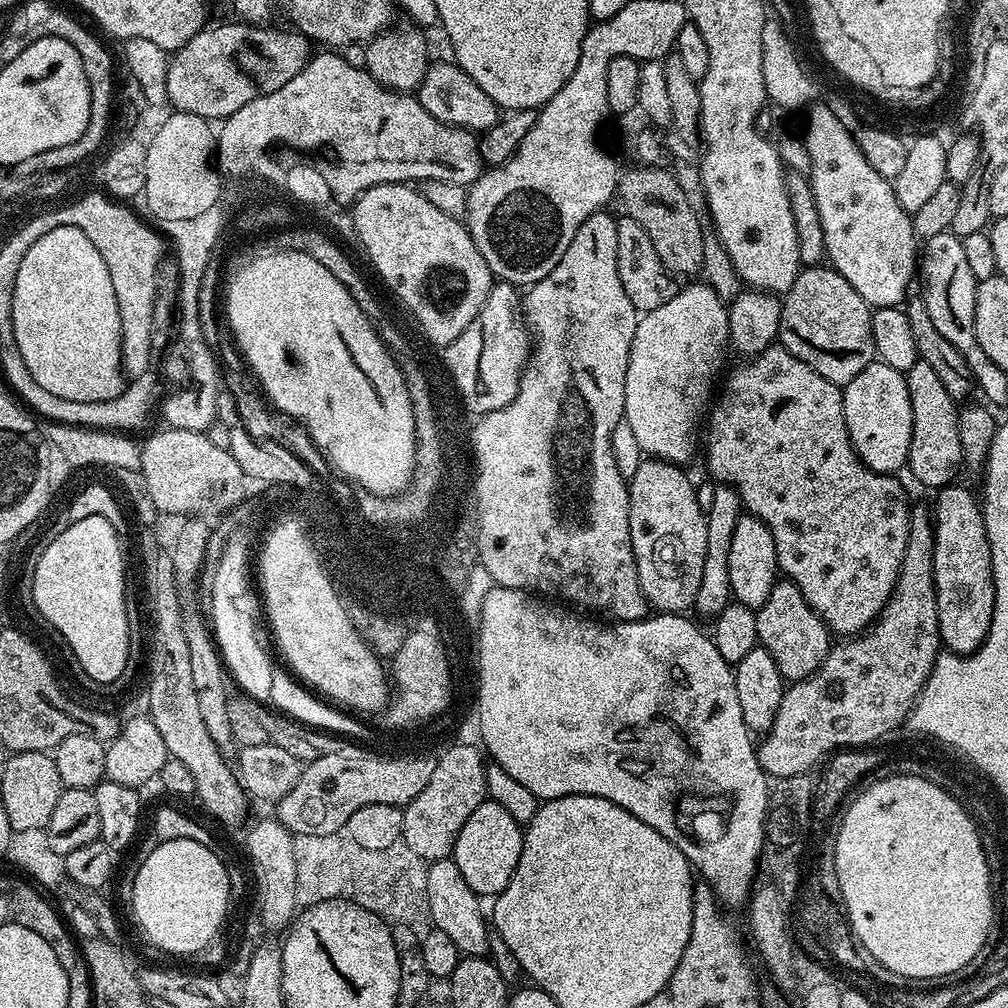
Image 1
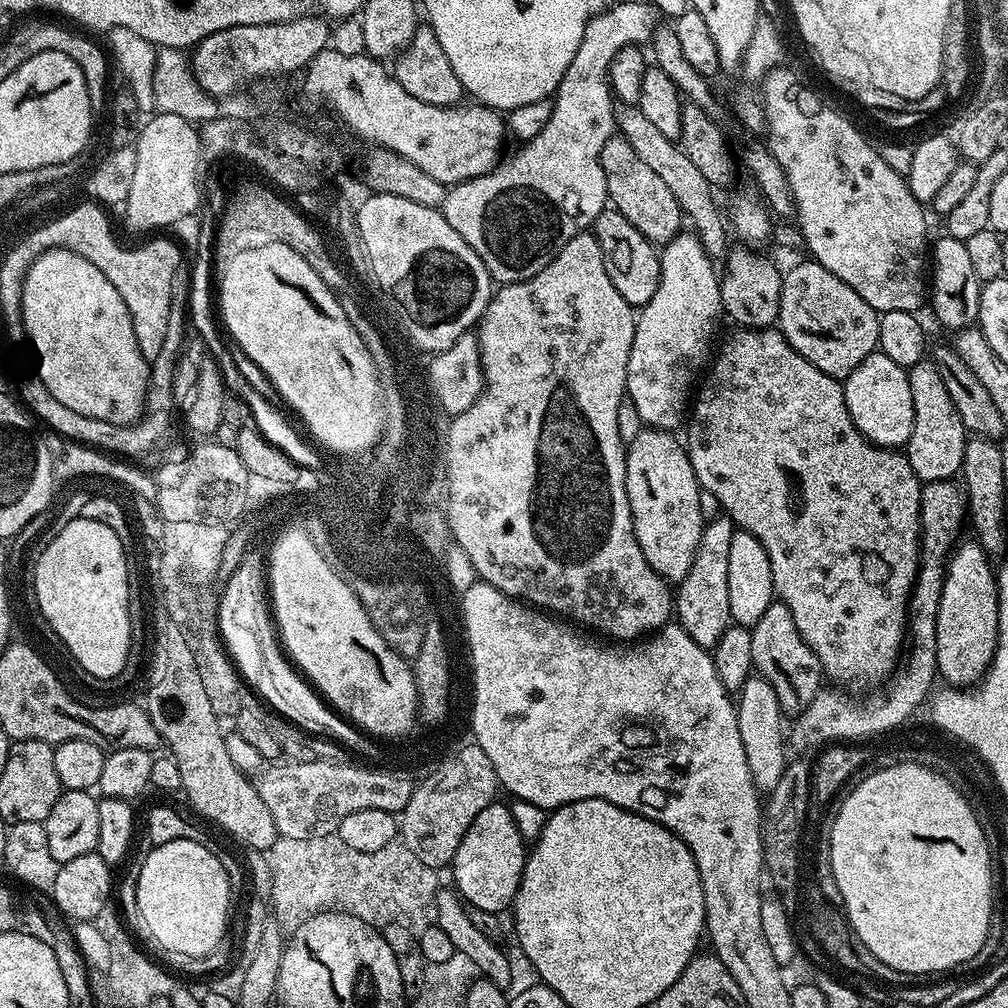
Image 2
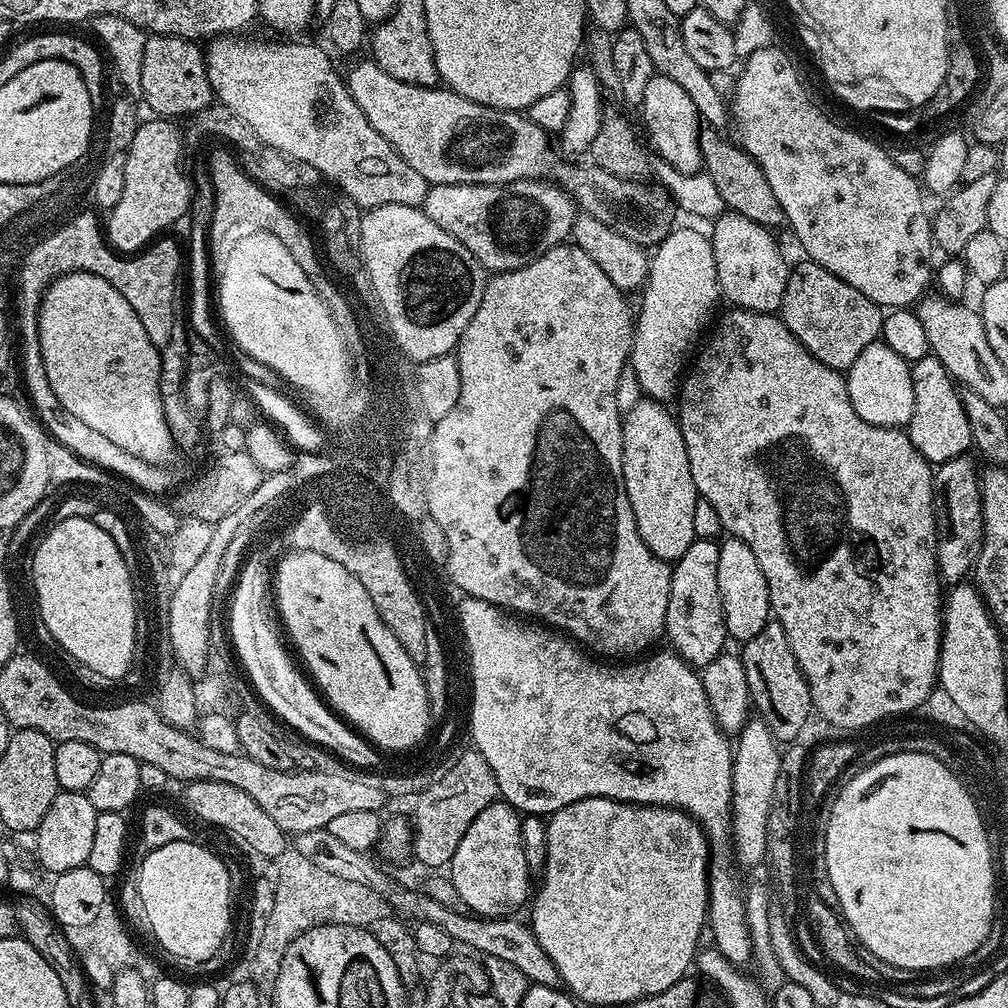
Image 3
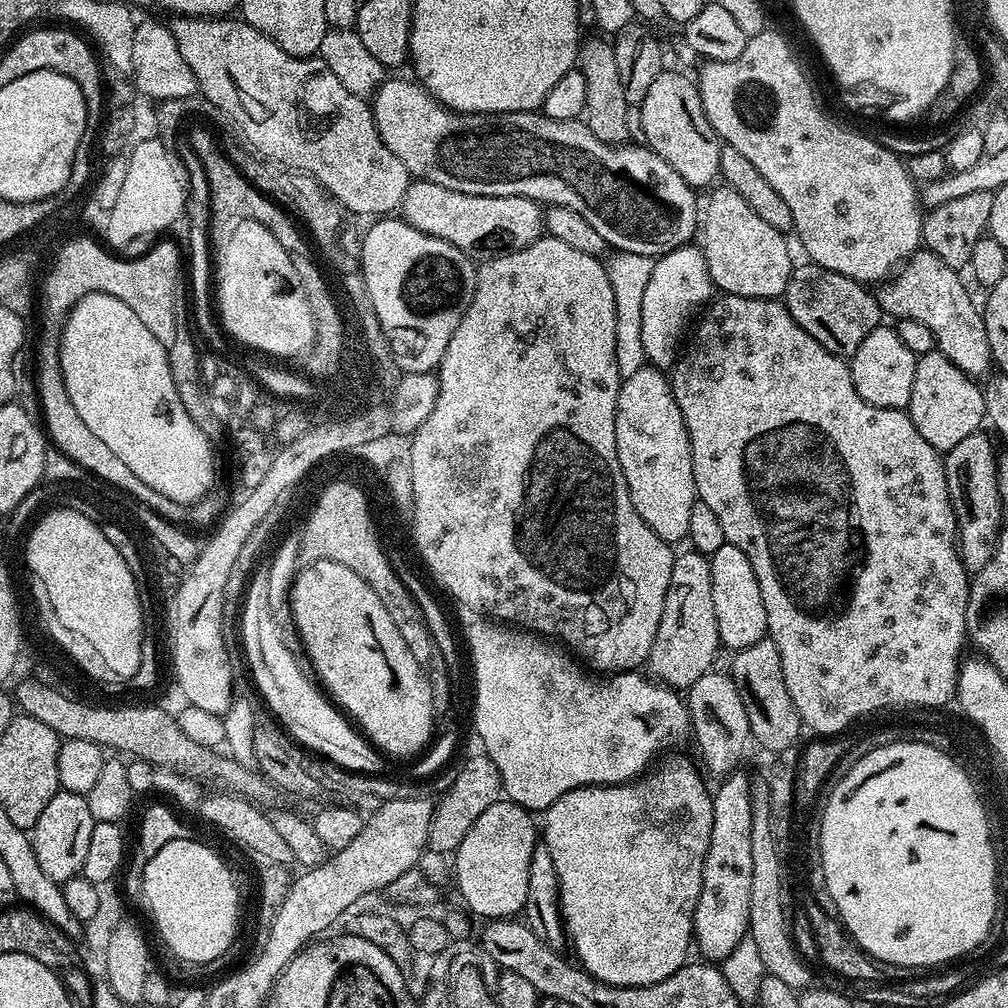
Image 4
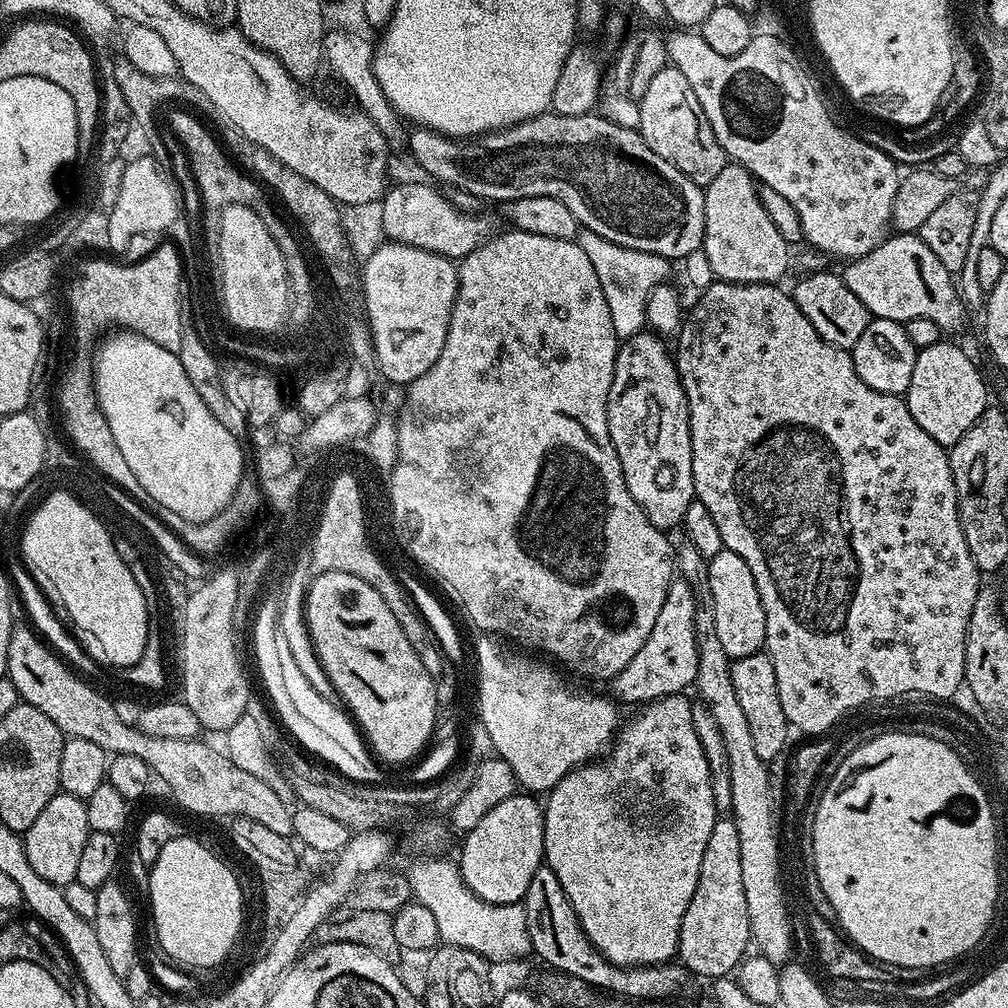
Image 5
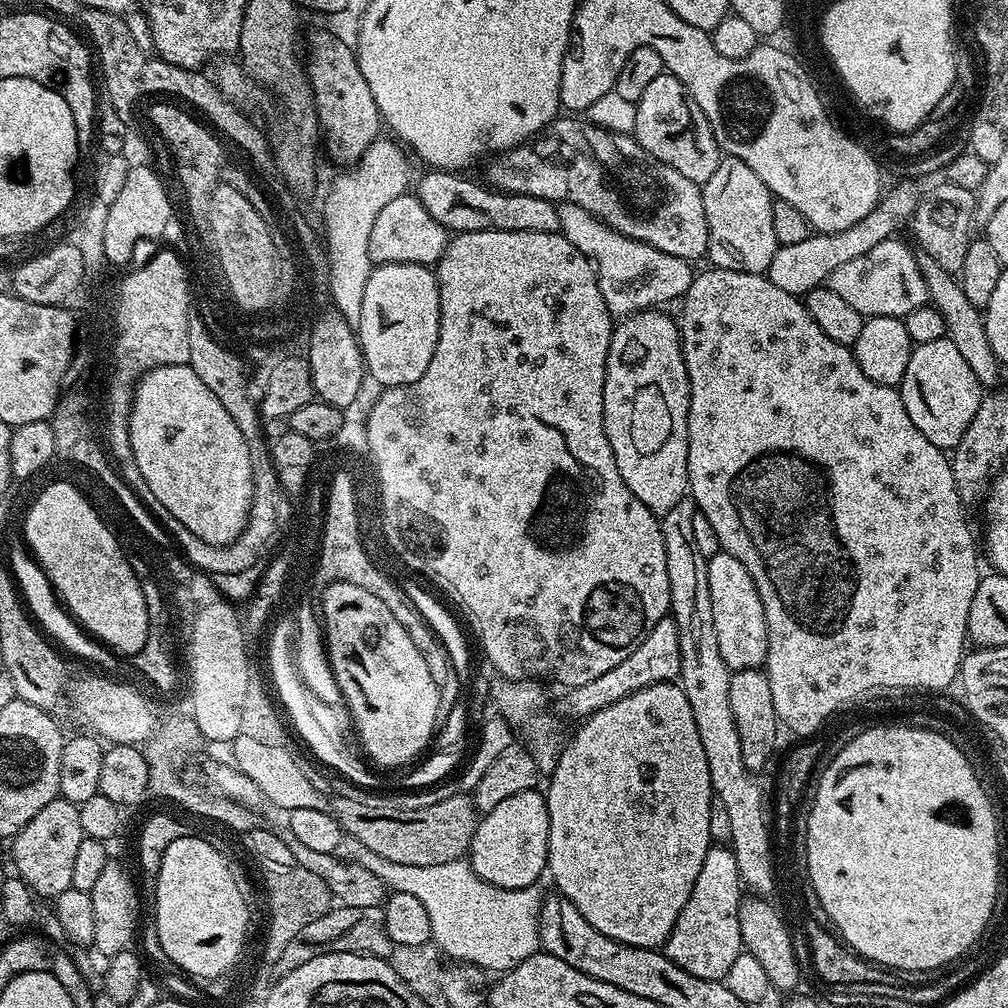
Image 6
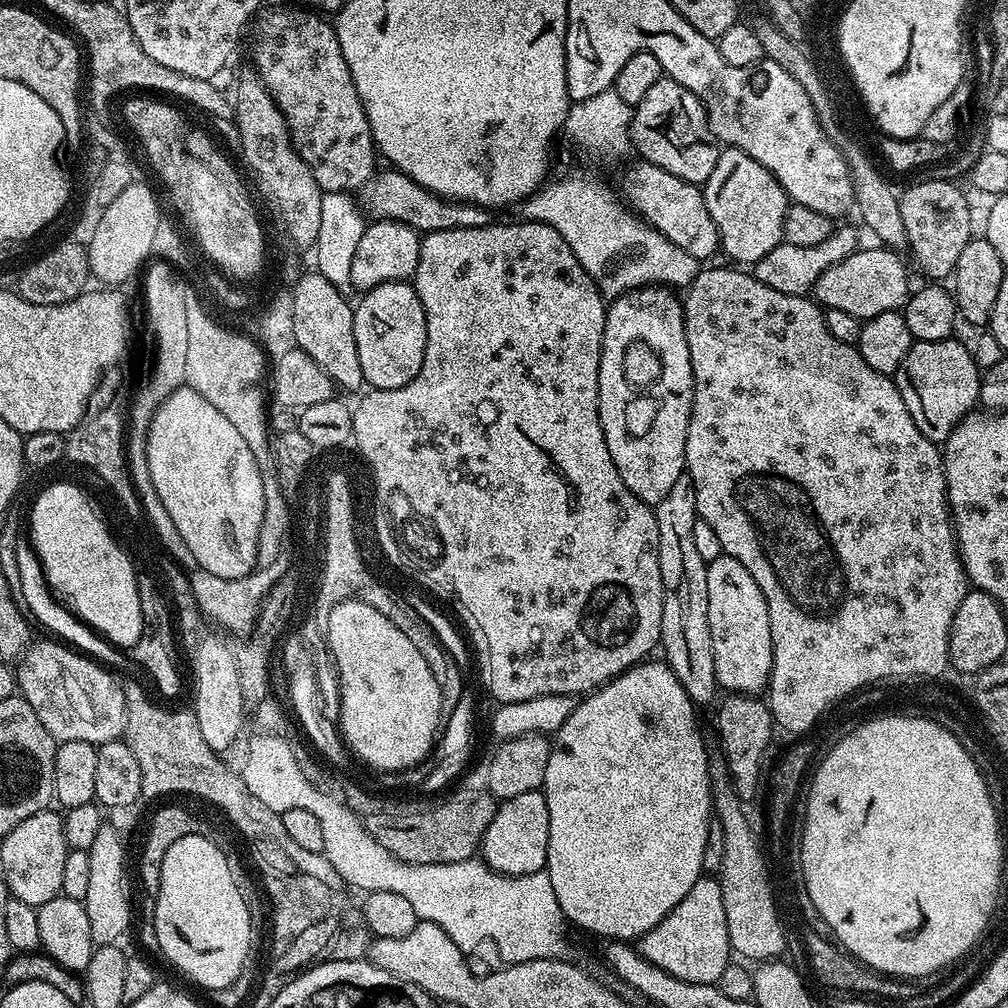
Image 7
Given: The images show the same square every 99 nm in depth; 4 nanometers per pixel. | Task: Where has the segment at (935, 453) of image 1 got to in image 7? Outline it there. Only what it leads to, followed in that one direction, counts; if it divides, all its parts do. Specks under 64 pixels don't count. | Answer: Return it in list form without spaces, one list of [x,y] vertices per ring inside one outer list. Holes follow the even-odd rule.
[[[956,338],[918,340],[910,346],[906,358],[902,358],[900,369],[896,372],[894,379],[897,390],[902,394],[902,402],[906,402],[906,410],[910,410],[910,418],[914,426],[918,426],[918,430],[927,440],[943,442],[958,427],[960,421],[977,407],[982,368],[976,365],[971,350],[966,345],[959,344]]]

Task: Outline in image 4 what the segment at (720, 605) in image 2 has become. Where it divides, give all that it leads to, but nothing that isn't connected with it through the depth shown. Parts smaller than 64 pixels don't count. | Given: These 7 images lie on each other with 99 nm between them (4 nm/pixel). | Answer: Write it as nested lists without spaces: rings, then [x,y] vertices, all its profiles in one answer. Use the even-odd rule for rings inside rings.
[[[680,552],[674,562],[674,570],[670,570],[670,586],[666,590],[666,602],[662,606],[662,622],[658,622],[658,634],[654,638],[654,646],[650,650],[646,661],[646,672],[651,679],[661,683],[667,684],[673,690],[687,690],[692,684],[697,682],[703,675],[713,671],[716,660],[716,651],[721,651],[722,645],[720,643],[720,635],[718,634],[718,618],[714,618],[714,590],[710,582],[710,566],[712,565],[711,559],[707,555],[704,556],[700,552]]]

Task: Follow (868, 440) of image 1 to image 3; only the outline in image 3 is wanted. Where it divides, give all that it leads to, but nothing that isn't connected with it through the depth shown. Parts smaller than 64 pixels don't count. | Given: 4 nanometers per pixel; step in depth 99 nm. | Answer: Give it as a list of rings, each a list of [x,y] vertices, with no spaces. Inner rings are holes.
[[[875,340],[846,369],[848,393],[854,410],[858,410],[858,418],[866,418],[874,426],[903,429],[912,421],[914,414],[914,382],[909,361],[898,358],[894,350],[884,344],[883,340]]]

